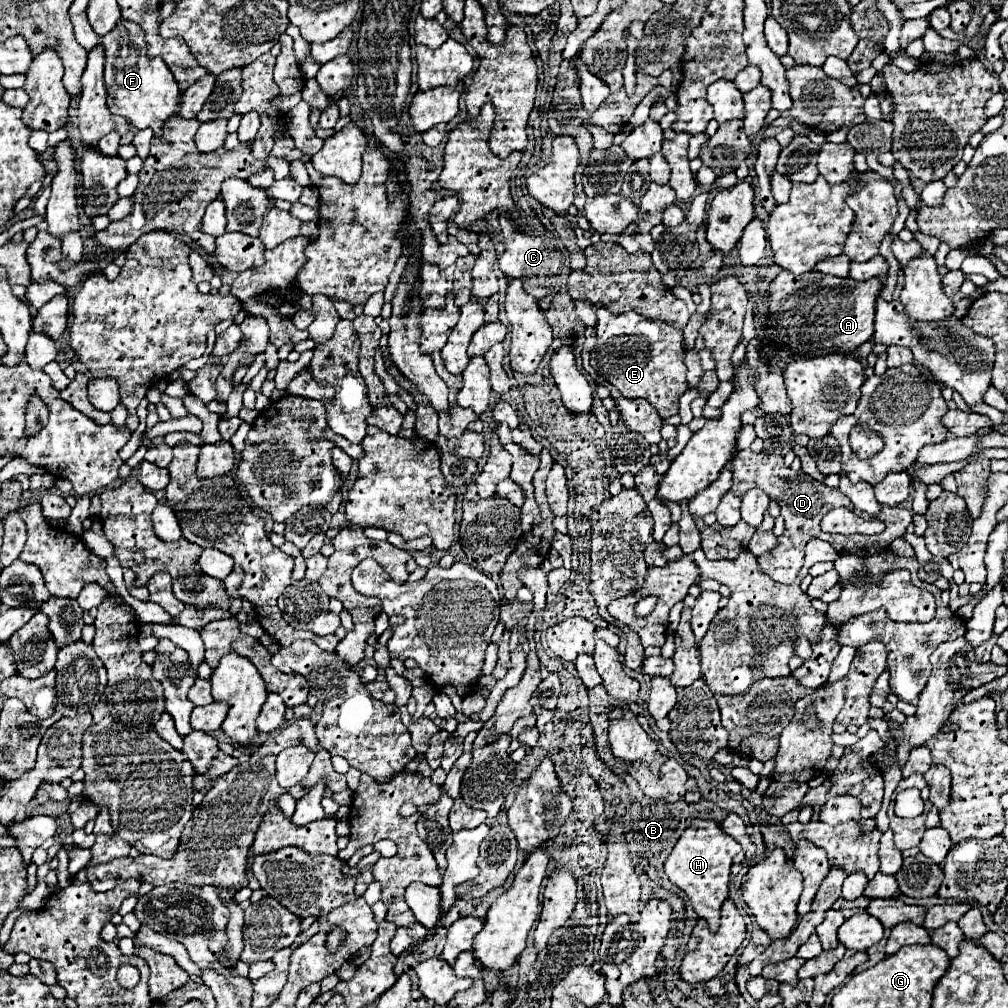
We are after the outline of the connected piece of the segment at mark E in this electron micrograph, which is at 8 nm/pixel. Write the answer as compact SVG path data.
M608 309L596 311L596 347L590 355L590 365L600 377L612 383L628 399L646 399L662 419L678 413L678 399L688 391L682 331L666 321L646 321L630 311L612 315Z

